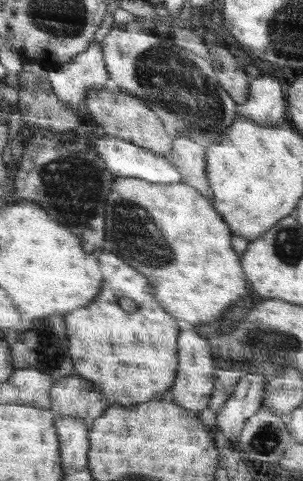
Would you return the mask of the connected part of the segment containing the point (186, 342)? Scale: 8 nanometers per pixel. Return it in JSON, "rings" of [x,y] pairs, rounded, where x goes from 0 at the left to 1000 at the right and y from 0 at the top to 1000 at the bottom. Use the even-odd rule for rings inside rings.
{"rings":[[[607,676],[601,696],[587,696],[587,721],[601,721],[601,738],[584,738],[594,748],[594,767],[584,771],[581,792],[548,813],[551,830],[581,838],[594,846],[660,854],[686,846],[686,821],[700,821],[706,809],[706,788],[713,788],[710,755],[696,738],[690,707],[667,701],[644,682]]]}

